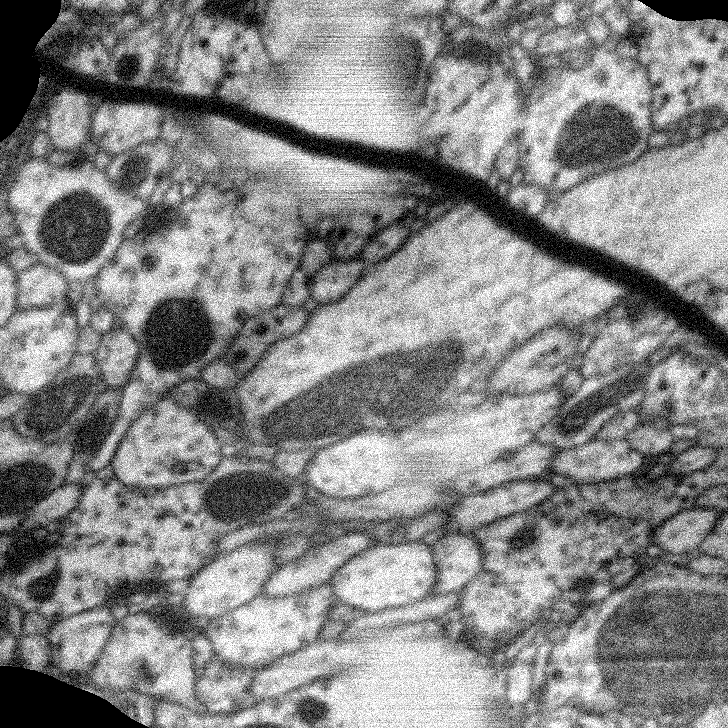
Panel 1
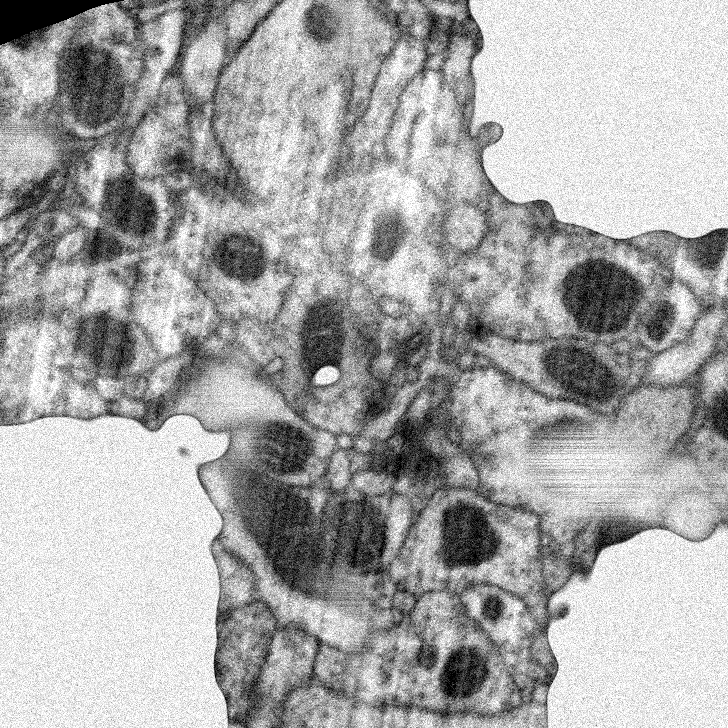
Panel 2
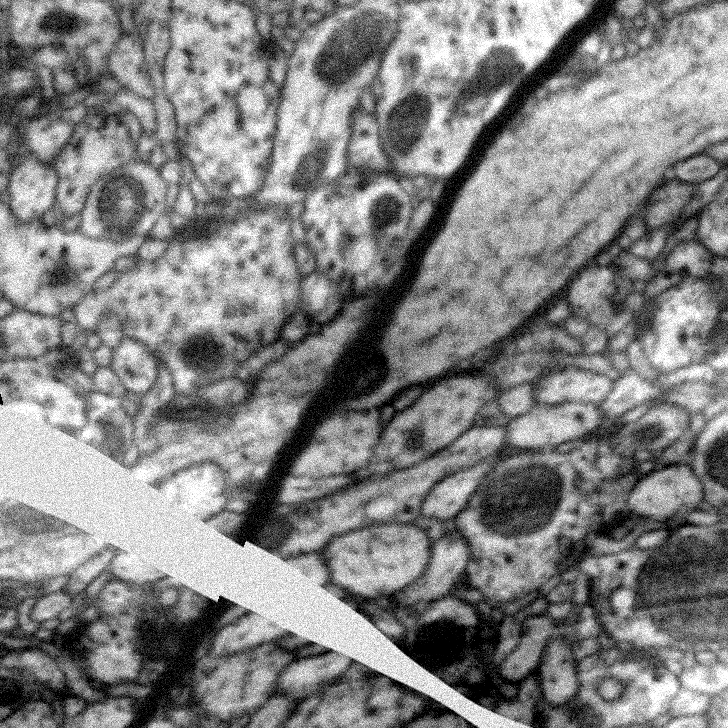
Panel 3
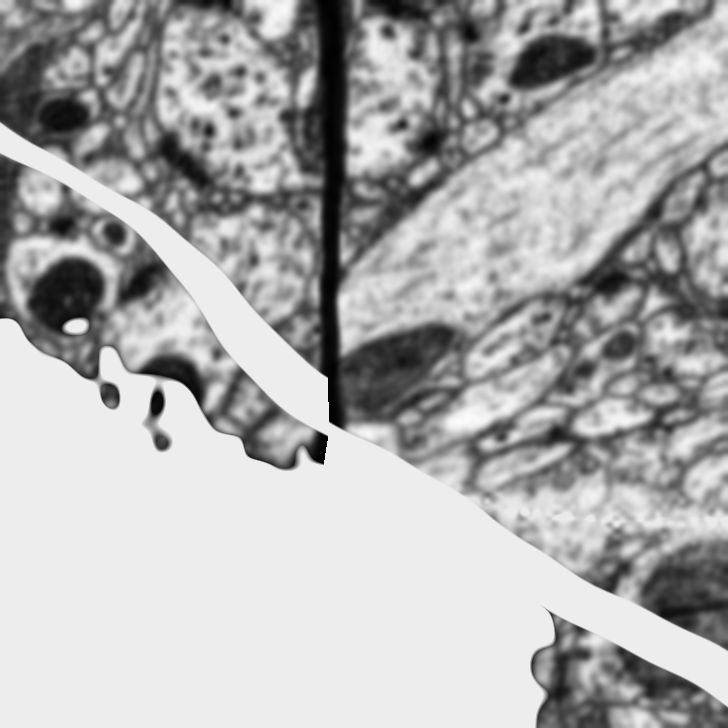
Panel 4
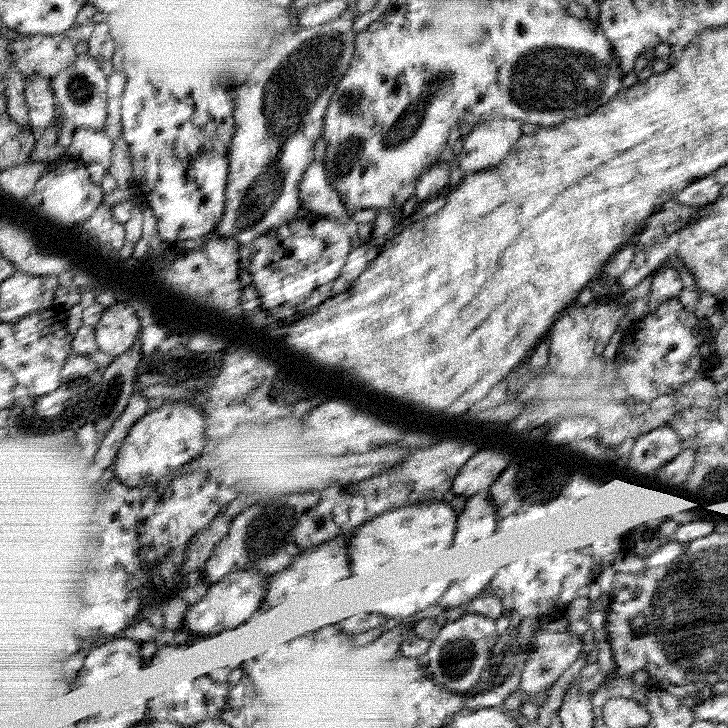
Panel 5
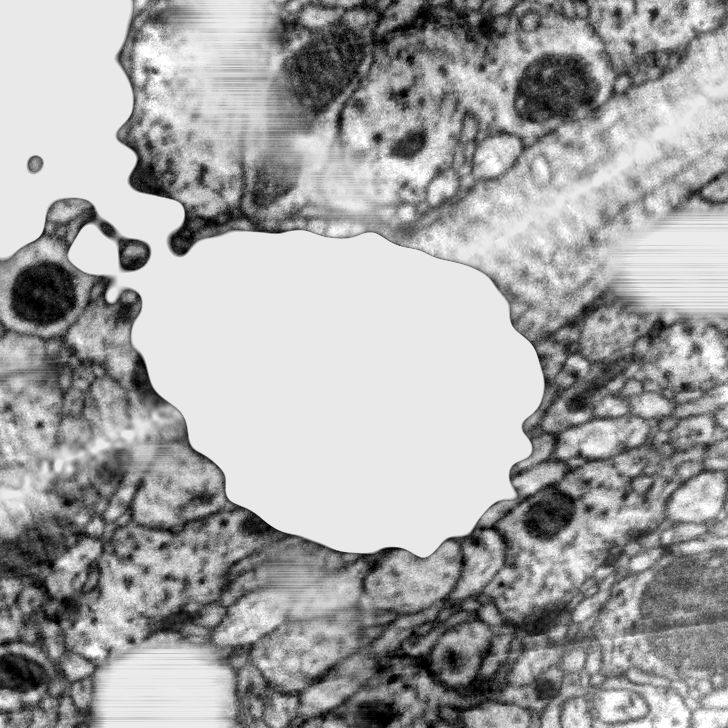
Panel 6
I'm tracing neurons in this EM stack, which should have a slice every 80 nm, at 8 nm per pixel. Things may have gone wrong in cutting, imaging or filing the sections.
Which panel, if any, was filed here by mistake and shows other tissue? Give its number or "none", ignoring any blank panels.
2

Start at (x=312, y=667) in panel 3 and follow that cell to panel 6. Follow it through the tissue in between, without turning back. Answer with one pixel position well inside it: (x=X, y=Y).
(x=395, y=633)

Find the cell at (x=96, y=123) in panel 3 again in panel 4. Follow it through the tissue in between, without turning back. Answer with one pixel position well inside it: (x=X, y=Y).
(x=108, y=176)

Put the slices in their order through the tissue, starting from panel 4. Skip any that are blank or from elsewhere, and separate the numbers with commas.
4, 1, 6, 5, 3

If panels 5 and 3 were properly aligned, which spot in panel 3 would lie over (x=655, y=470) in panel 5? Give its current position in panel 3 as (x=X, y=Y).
(x=673, y=440)

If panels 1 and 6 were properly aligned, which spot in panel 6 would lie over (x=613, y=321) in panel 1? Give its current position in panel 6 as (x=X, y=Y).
(x=605, y=307)

